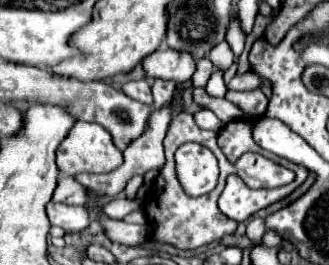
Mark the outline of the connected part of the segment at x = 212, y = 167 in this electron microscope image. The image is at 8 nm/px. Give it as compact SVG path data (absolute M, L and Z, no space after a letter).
M184 143L176 151L176 177L188 195L204 195L216 187L218 161L212 151L206 151L206 147Z

